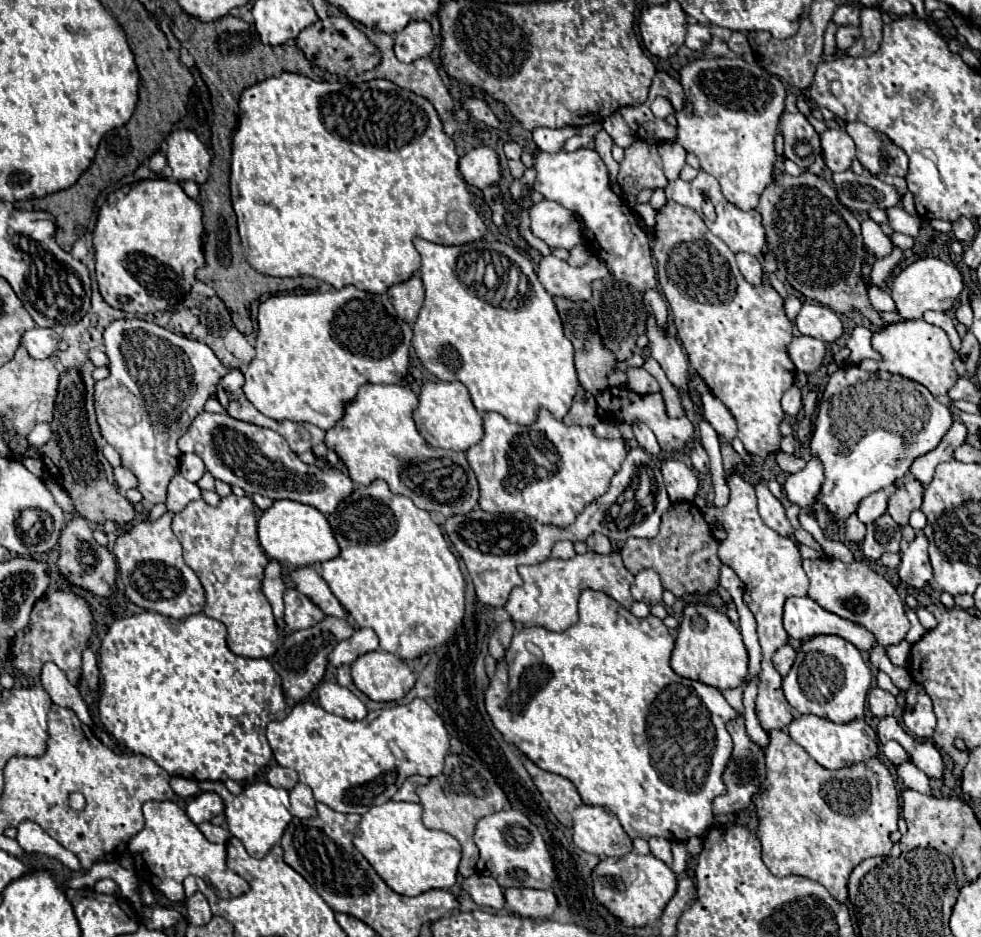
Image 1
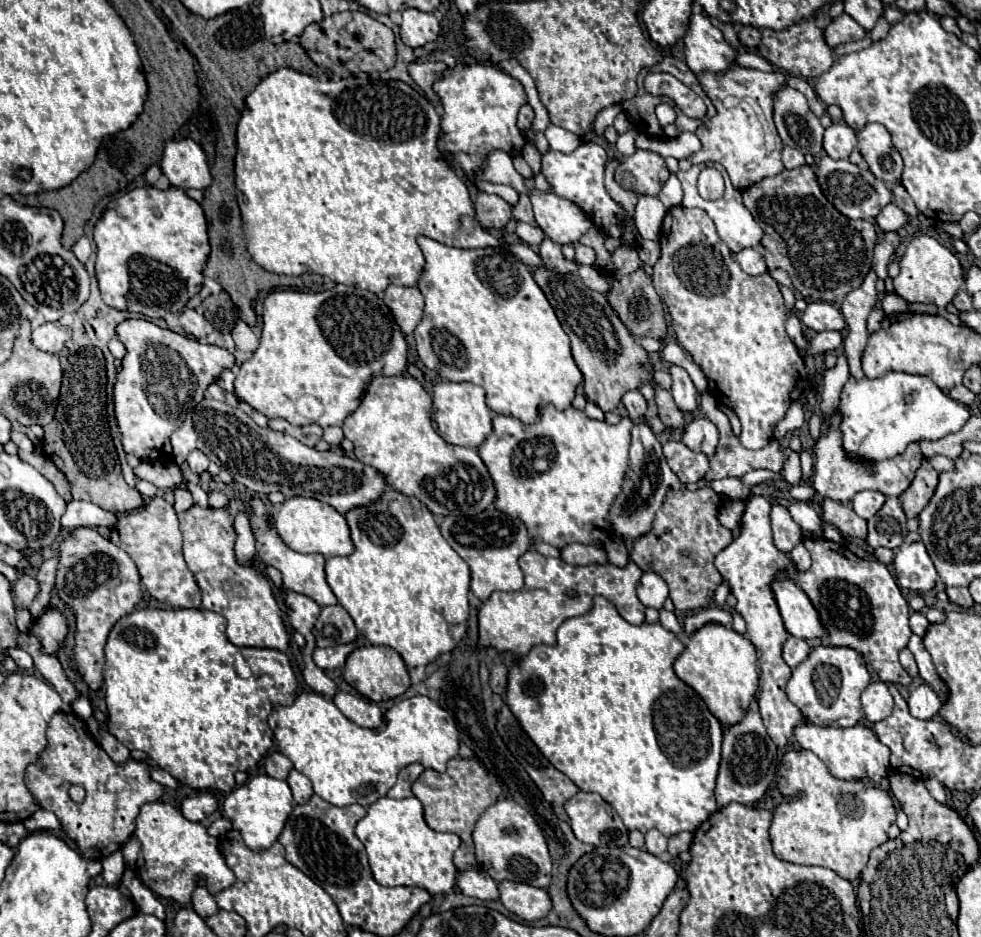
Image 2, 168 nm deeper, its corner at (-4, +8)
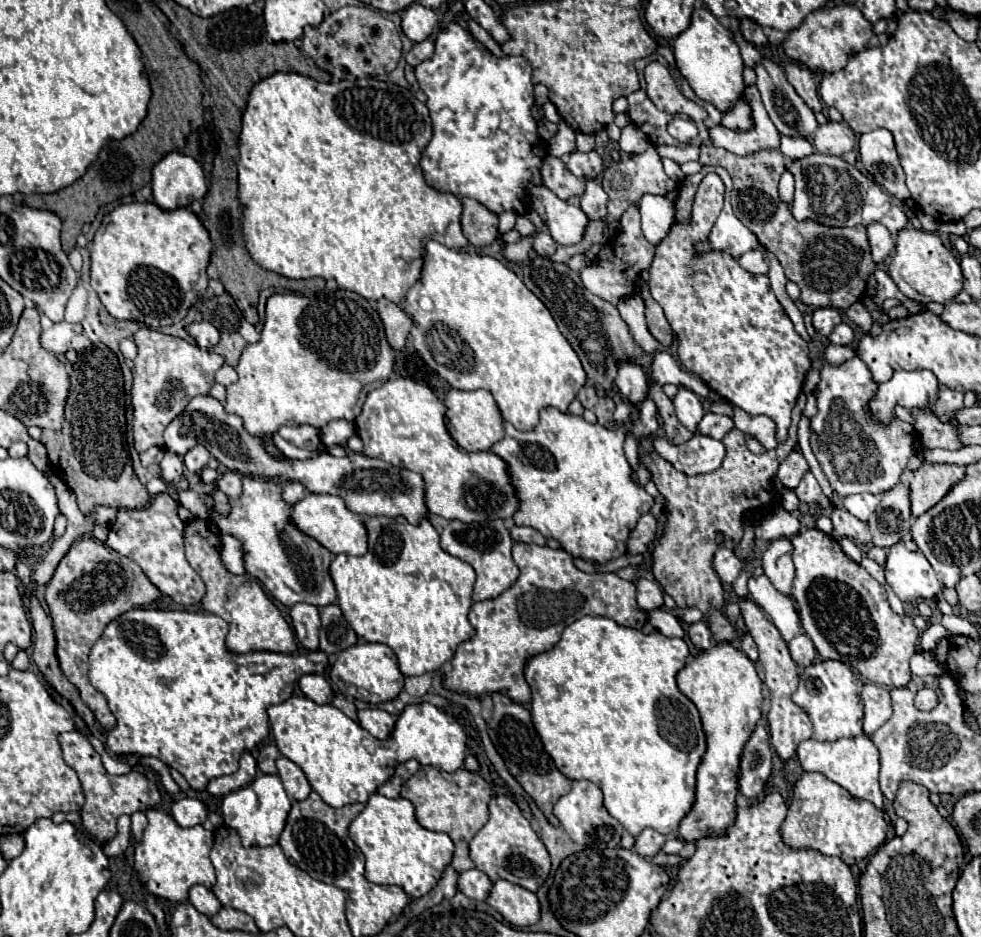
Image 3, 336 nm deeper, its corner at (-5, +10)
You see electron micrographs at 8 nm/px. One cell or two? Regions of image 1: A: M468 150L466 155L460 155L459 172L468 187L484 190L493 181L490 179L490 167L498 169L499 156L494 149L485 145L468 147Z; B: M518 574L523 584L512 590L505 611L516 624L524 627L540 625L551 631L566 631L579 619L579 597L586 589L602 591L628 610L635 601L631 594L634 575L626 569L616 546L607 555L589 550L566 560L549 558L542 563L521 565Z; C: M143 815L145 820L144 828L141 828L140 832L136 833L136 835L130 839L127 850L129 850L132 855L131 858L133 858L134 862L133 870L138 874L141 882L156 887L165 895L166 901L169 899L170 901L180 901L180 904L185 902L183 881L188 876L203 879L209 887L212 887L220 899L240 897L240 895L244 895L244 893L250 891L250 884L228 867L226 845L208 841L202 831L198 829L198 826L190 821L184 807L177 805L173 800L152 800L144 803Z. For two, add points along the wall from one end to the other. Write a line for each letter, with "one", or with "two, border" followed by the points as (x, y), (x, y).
A: one
B: one
C: one

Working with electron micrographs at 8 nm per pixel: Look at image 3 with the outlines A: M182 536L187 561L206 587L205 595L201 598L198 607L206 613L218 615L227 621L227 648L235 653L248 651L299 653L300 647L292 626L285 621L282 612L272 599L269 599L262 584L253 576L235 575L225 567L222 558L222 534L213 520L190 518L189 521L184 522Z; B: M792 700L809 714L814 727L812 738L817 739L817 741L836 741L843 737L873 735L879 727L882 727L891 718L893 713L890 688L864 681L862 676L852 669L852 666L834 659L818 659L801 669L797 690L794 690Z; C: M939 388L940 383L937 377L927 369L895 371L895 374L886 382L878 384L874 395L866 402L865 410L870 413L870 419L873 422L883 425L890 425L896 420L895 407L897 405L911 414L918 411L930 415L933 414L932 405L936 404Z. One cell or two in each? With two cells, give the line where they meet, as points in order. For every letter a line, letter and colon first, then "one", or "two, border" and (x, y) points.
A: one
B: two, border (865, 681), (859, 694), (863, 708), (861, 726), (864, 734)
C: one

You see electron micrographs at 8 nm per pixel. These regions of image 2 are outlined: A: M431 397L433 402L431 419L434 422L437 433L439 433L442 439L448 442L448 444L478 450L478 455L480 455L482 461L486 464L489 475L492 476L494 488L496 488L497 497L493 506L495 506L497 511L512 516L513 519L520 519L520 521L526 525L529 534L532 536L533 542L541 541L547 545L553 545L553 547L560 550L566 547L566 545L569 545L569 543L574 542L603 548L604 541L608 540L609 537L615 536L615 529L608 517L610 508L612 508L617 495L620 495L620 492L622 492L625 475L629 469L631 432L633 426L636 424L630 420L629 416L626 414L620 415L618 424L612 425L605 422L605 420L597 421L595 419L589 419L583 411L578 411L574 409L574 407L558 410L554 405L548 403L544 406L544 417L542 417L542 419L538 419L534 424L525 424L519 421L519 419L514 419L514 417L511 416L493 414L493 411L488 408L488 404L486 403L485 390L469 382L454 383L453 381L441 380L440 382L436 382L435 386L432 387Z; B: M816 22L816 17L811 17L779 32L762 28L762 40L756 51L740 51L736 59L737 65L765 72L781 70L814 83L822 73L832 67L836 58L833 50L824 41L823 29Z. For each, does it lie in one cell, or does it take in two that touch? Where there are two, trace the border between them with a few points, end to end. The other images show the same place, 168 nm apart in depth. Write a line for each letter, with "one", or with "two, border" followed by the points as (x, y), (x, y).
A: two, border (493, 414), (491, 418), (491, 432), (477, 449)
B: two, border (755, 51), (767, 60), (779, 69)

